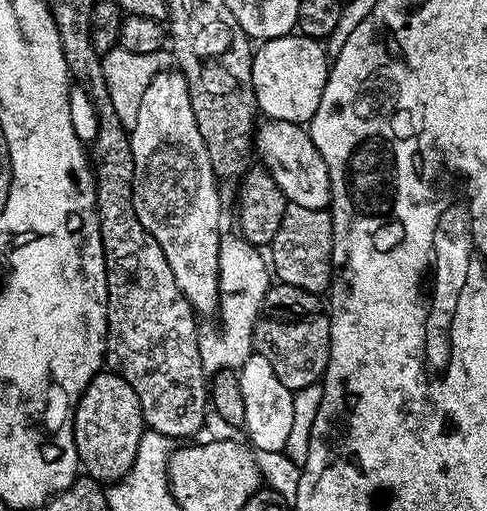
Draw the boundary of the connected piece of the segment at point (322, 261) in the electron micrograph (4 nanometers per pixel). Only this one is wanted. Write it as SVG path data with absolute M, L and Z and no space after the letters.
M288 203L281 218L281 226L269 245L269 264L273 276L280 284L301 286L301 290L326 293L331 286L333 269L331 251L333 250L333 222L330 211L322 208L306 208Z

